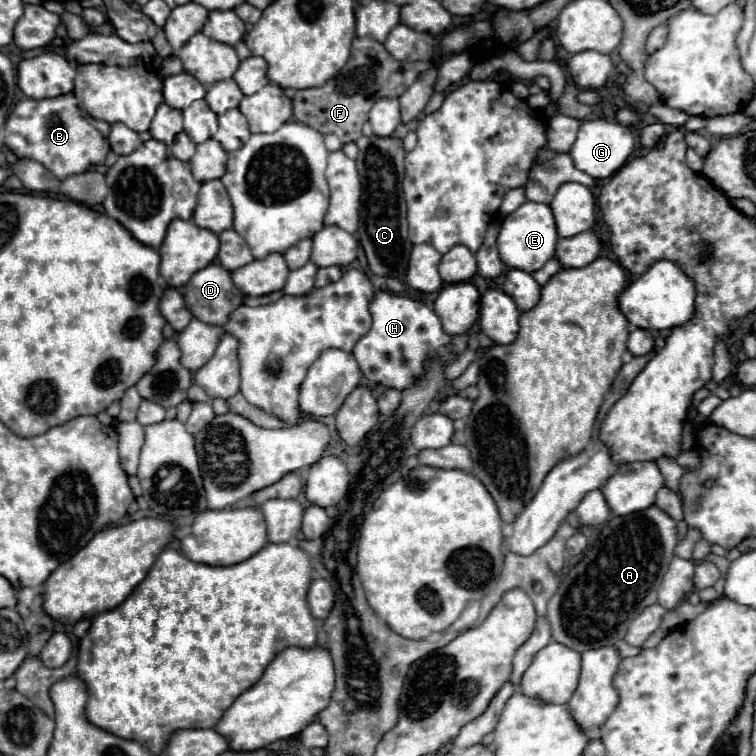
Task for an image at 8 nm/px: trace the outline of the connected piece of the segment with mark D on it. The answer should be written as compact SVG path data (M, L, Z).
M220 264L198 270L184 286L188 310L202 322L224 326L228 316L242 304L244 294L234 286L232 276Z

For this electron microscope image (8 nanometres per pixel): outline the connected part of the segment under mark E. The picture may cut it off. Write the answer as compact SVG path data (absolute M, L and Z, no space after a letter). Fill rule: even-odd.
M524 202L504 218L498 234L498 254L502 244L502 262L508 268L526 270L528 274L532 274L540 270L556 254L556 242L558 242L558 232L550 206L538 202Z

